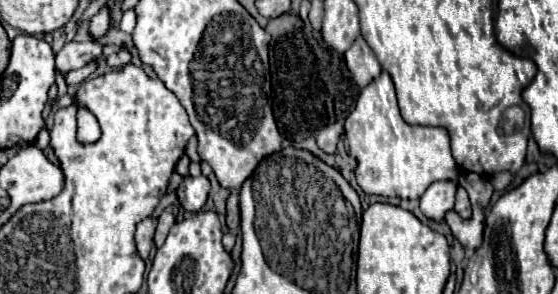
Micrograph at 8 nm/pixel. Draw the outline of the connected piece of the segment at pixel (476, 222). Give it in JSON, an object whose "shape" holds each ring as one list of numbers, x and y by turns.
{"shape":[[447,212,445,216,445,222,447,226,451,228,453,236,459,240,459,244,467,250,475,250,481,246,481,240,483,240,483,216,479,214,479,218,469,218,469,220,463,220,457,212]]}

